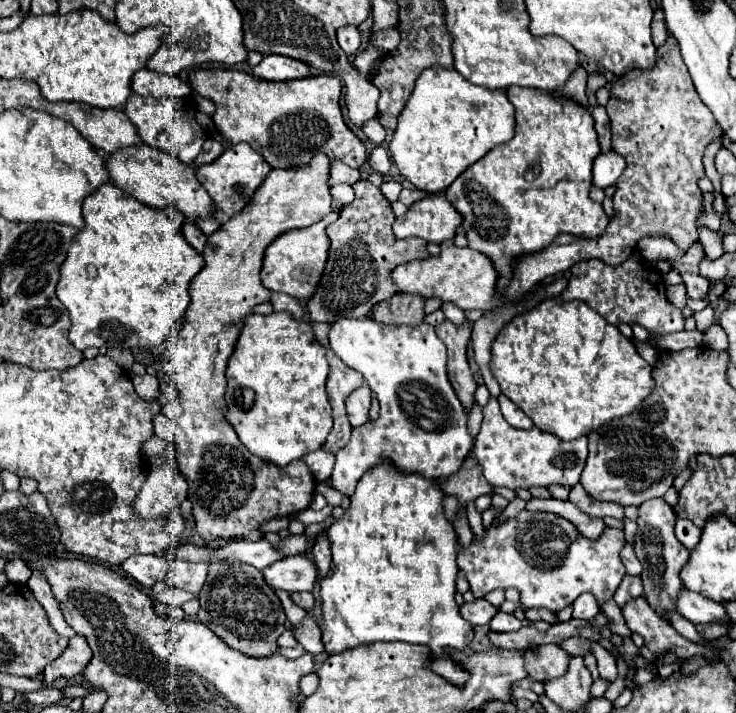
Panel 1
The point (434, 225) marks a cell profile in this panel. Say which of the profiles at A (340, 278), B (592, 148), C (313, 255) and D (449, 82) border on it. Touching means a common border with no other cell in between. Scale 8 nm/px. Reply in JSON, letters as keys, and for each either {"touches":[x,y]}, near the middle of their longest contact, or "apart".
{"A":{"touches":[405,238]},"B":{"touches":[455,209]},"C":"apart","D":{"touches":[436,192]}}

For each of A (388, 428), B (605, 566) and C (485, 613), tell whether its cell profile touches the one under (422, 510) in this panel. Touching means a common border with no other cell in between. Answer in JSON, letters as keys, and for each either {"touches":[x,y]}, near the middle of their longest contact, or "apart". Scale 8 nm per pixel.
{"A":{"touches":[396,468]},"B":{"touches":[456,557]},"C":{"touches":[463,618]}}

